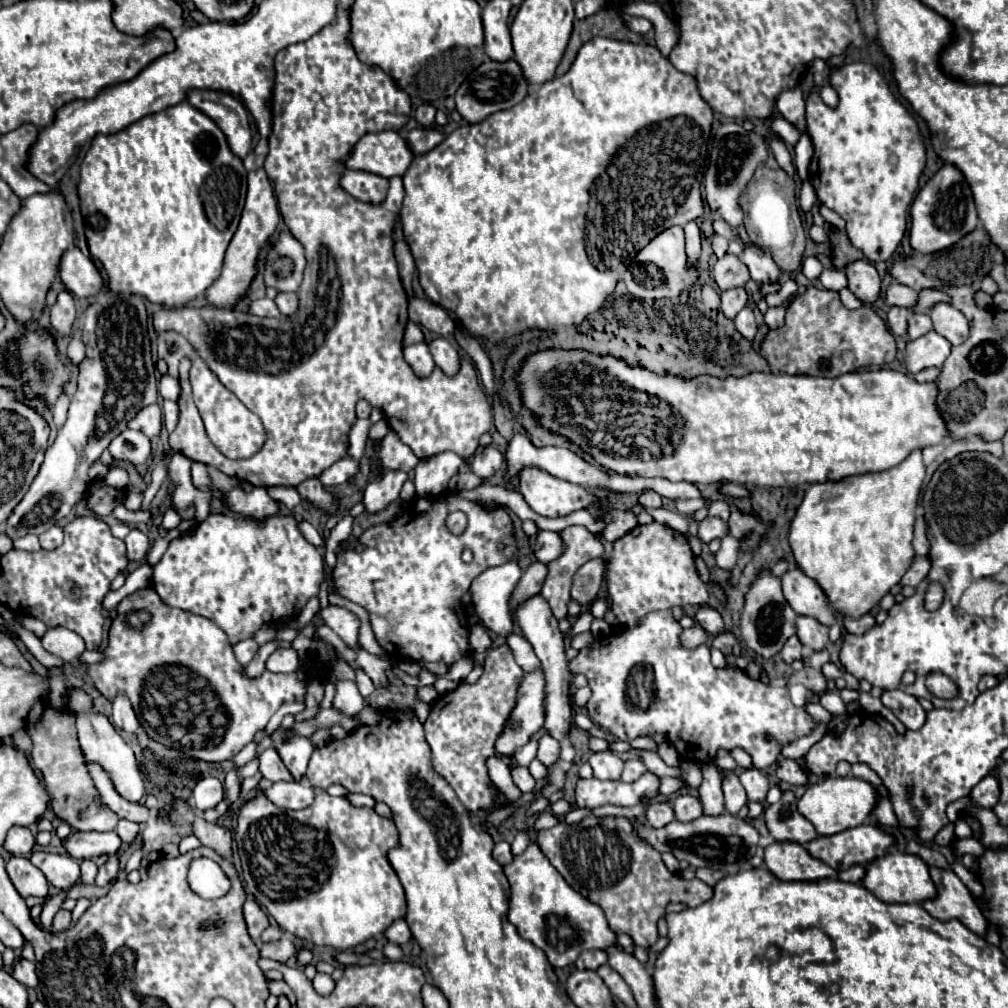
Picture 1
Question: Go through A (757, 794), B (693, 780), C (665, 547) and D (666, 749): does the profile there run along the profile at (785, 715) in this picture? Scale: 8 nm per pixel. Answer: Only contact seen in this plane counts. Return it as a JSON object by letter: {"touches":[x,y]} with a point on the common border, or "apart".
{"A":{"touches":[758,768]},"B":{"touches":[691,761]},"C":{"touches":[643,617]},"D":{"touches":[675,748]}}

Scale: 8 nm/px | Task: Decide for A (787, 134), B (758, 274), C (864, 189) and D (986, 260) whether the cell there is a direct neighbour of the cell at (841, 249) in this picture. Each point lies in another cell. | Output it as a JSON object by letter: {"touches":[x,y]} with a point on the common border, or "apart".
{"A":"apart","B":"apart","C":{"touches":[855,246]},"D":"apart"}

